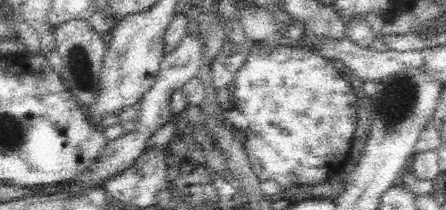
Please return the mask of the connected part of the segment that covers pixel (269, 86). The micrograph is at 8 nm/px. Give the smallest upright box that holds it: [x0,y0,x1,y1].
[232,43,357,188]

